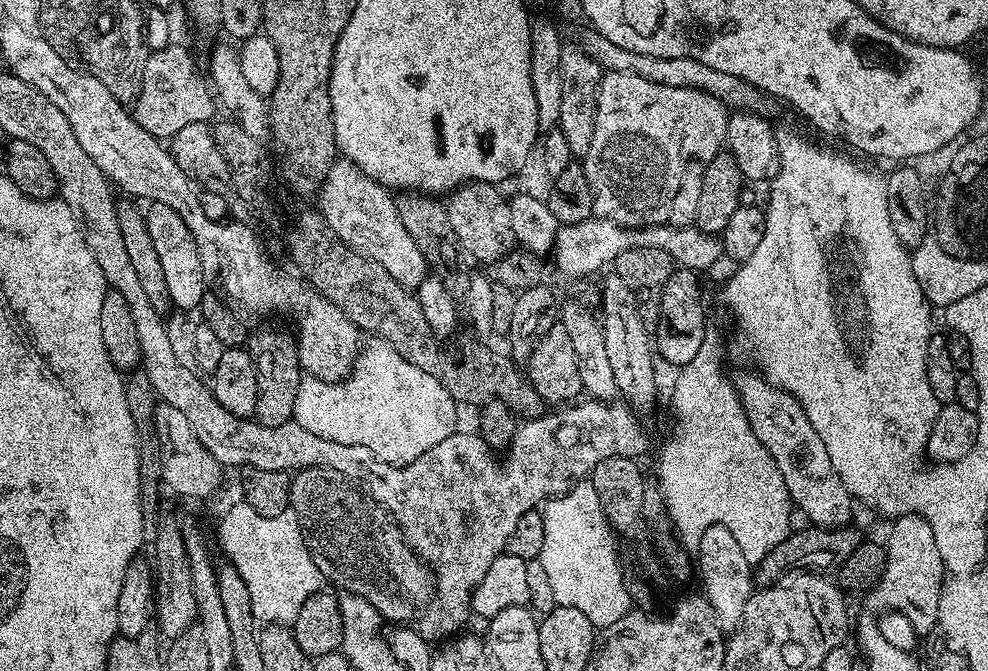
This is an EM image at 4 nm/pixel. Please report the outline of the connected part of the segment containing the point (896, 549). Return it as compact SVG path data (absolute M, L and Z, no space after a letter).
M913 512L895 517L891 524L892 533L886 539L886 570L876 587L867 593L868 604L872 608L884 608L880 610L902 614L917 625L935 625L940 614L944 563L934 542L934 530L926 518Z

